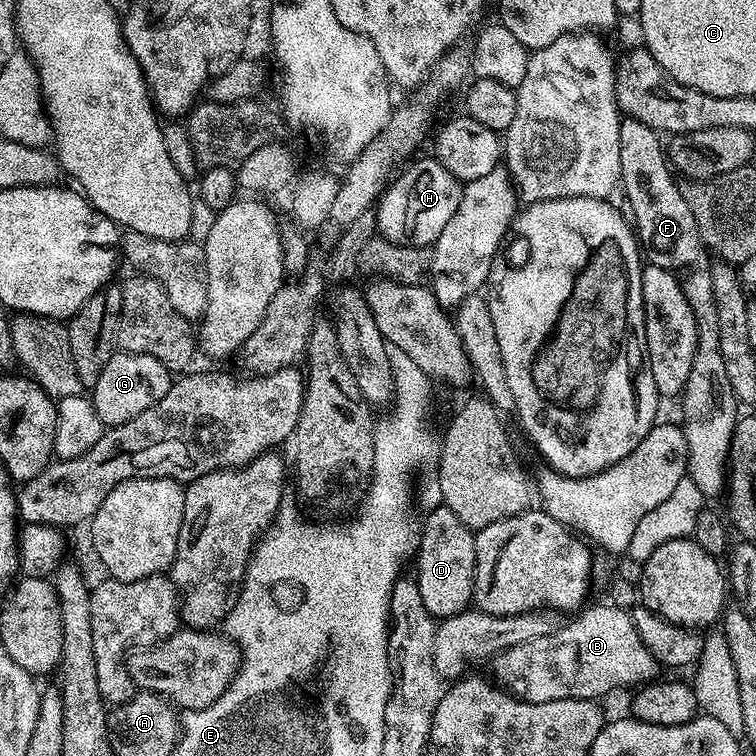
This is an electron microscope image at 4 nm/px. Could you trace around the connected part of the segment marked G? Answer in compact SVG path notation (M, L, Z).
M117 351L102 366L102 374L98 374L98 382L91 385L90 399L98 418L104 426L115 426L130 422L130 418L138 418L142 410L150 410L154 402L162 402L166 398L166 390L170 390L173 373L169 372L158 358L150 358L146 354Z

